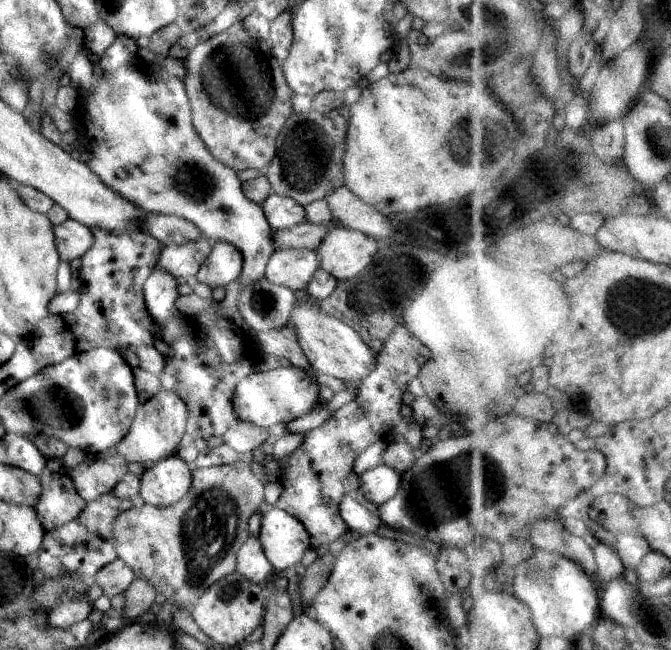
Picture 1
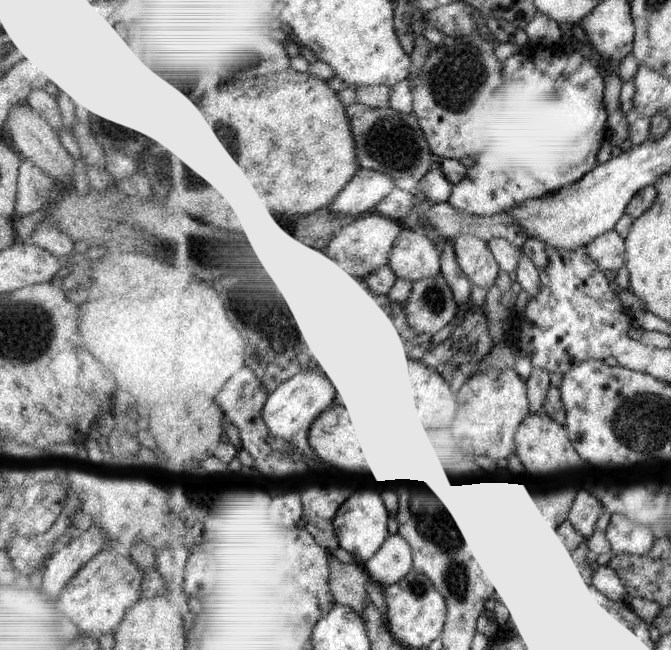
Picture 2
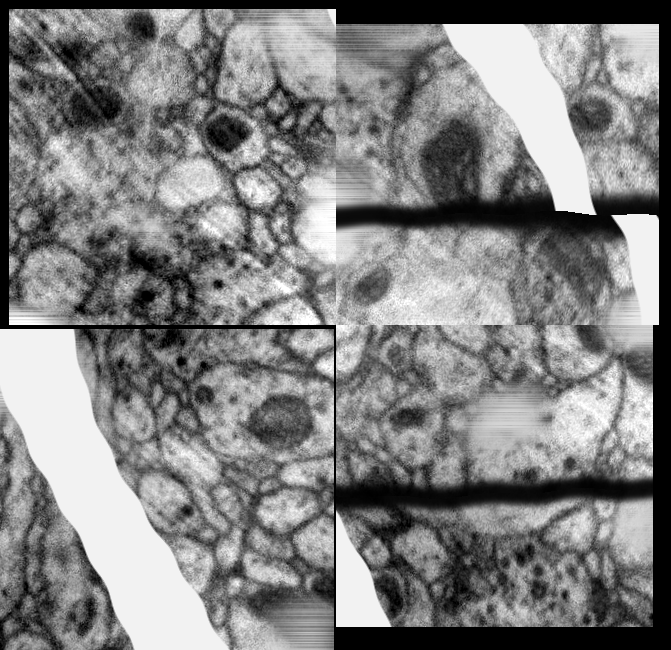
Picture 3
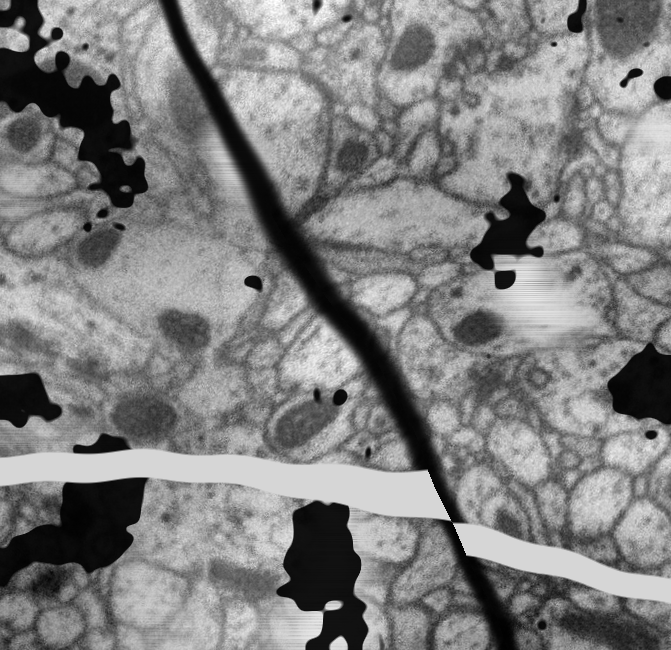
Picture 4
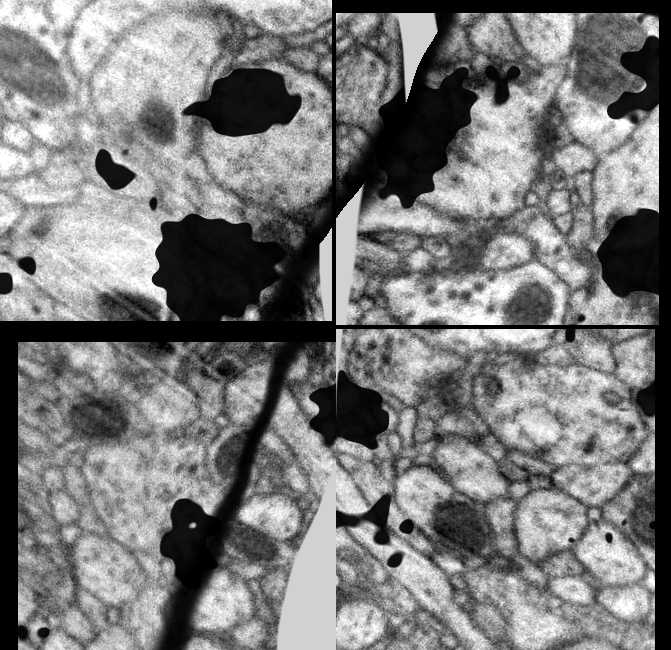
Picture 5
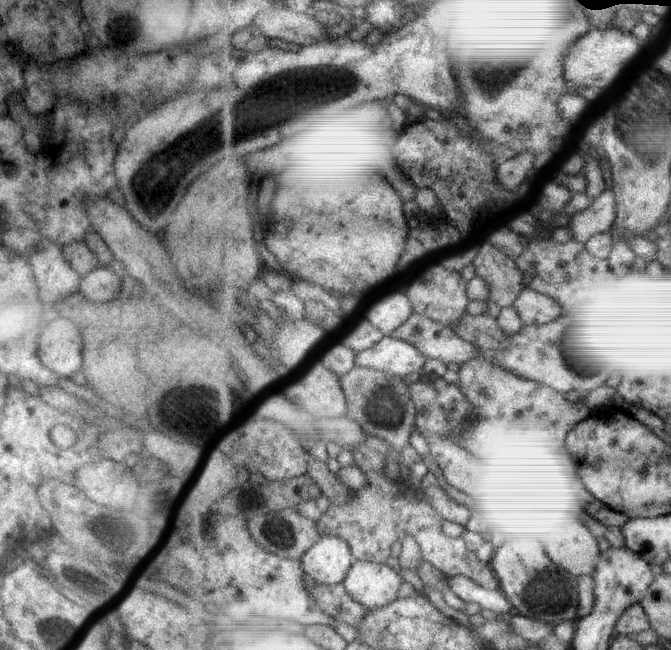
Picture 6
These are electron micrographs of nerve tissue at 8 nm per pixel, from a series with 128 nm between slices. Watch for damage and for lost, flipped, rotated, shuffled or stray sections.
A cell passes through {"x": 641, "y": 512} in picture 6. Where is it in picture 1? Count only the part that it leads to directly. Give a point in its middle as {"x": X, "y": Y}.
{"x": 87, "y": 401}

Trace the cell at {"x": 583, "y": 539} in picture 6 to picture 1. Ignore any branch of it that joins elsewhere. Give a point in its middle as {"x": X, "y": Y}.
{"x": 157, "y": 424}

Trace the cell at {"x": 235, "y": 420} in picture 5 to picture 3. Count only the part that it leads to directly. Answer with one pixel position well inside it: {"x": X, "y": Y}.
{"x": 247, "y": 71}

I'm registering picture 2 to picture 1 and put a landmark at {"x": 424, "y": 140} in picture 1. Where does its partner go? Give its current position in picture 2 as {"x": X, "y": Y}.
{"x": 259, "y": 138}

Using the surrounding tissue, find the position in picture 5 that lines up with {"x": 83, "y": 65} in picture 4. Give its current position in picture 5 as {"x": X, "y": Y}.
{"x": 37, "y": 40}

